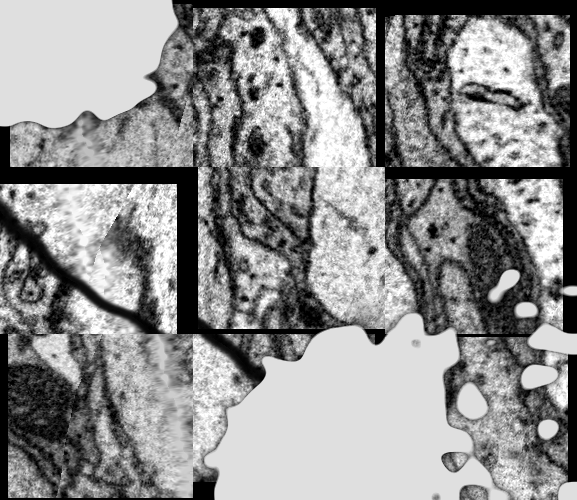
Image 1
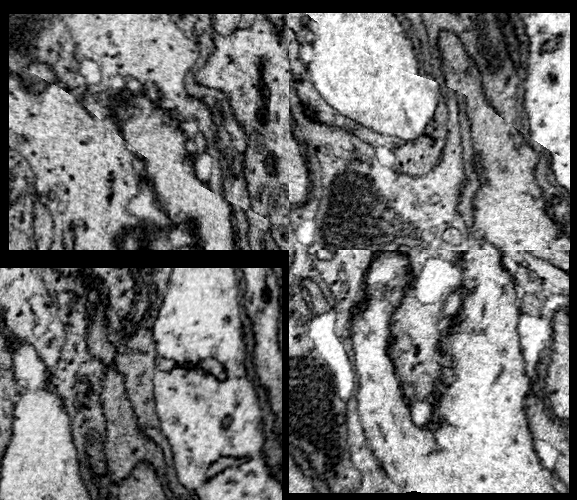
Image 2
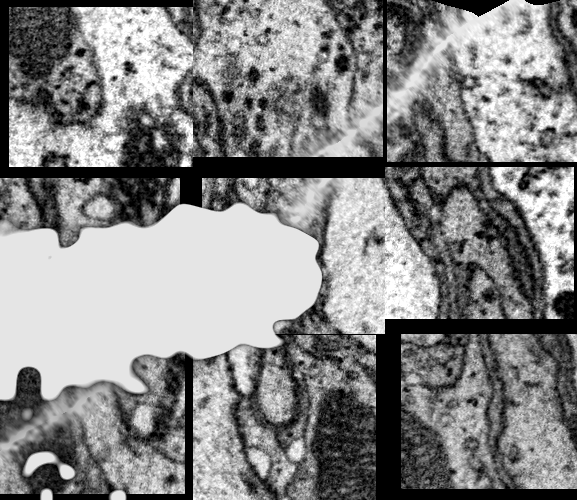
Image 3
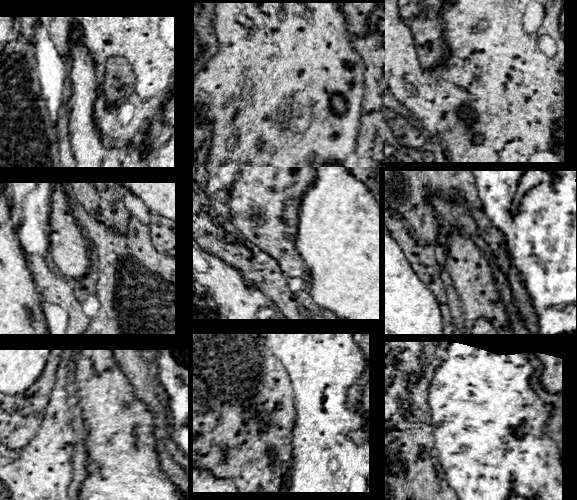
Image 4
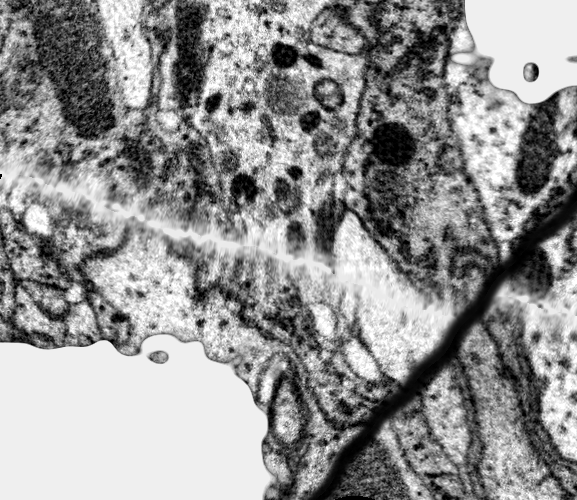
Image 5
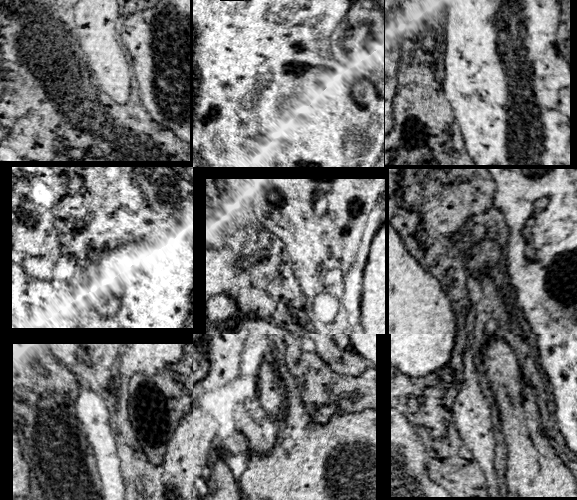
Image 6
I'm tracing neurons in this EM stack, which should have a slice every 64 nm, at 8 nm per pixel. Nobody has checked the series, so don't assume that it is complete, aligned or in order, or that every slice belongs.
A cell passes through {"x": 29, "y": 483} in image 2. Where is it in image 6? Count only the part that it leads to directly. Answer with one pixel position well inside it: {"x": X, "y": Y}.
{"x": 404, "y": 320}

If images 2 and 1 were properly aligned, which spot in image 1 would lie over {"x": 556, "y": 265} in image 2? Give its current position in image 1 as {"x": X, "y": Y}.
{"x": 269, "y": 254}

